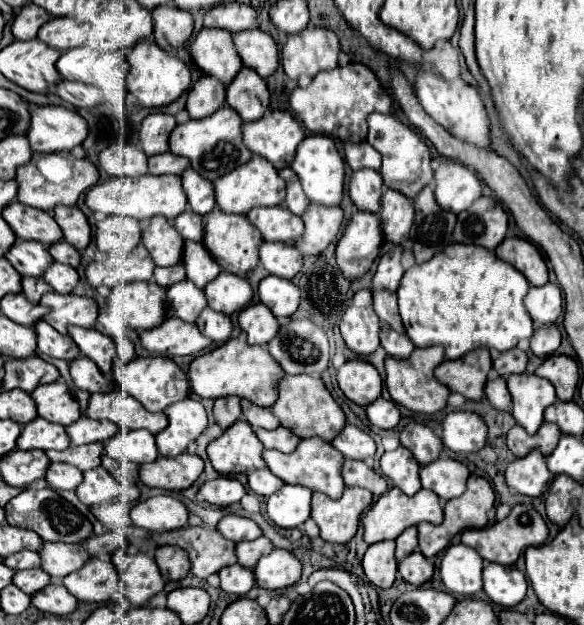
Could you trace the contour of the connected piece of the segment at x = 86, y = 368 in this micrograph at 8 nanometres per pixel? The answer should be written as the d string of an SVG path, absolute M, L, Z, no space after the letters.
M85 356L71 360L69 366L71 366L71 378L79 390L93 394L93 392L109 392L115 388L115 384L111 384L111 380L101 374L97 364L93 364L93 360Z

